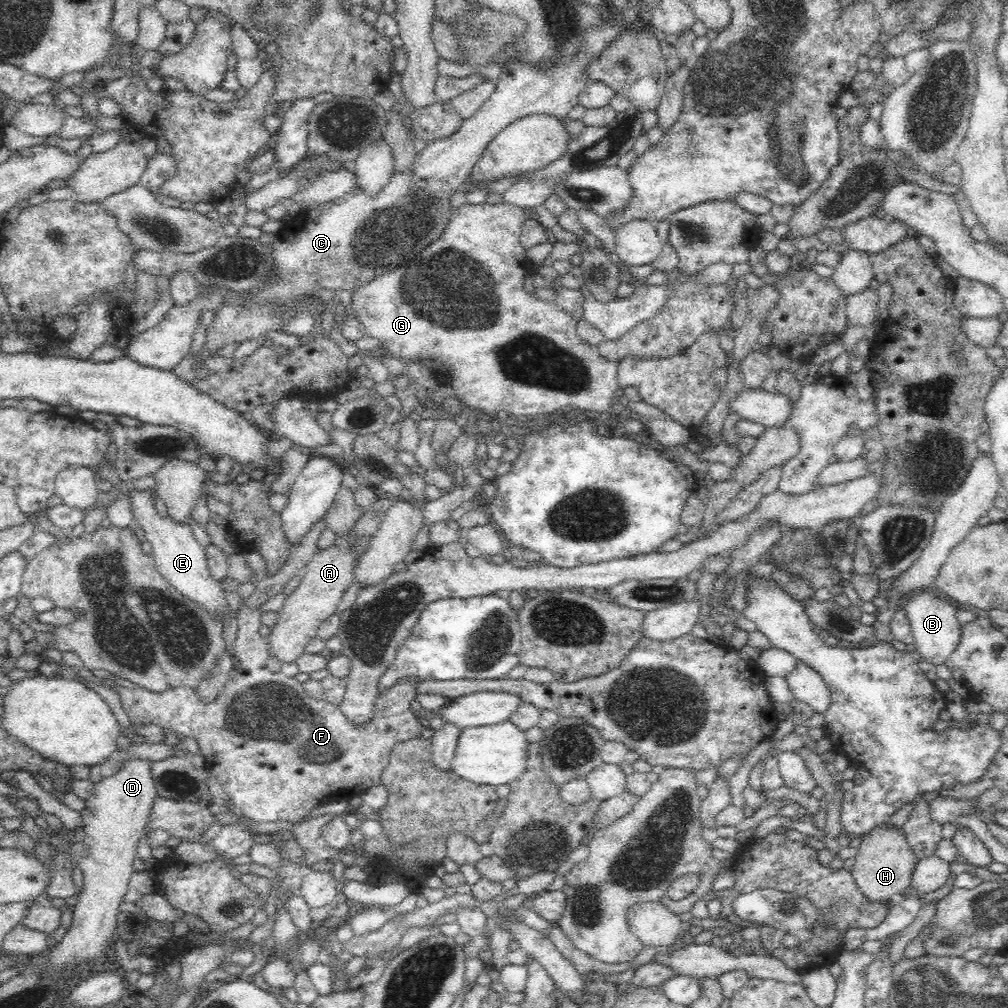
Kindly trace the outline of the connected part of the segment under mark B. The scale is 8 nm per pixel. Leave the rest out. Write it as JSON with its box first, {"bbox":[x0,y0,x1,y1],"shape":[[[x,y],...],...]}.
{"bbox":[901,590,961,667],"shape":[[[925,590],[915,592],[909,600],[904,599],[901,608],[906,613],[913,644],[921,654],[922,660],[929,662],[933,667],[945,664],[946,659],[955,651],[955,646],[959,643],[961,624],[957,619],[957,608],[941,596]]]}

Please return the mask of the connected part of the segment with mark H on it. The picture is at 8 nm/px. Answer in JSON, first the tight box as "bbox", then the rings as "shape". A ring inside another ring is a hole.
{"bbox":[851,824,918,903],"shape":[[[887,824],[878,827],[857,847],[855,864],[851,870],[855,883],[868,901],[892,903],[906,888],[911,886],[911,878],[917,865],[918,857],[908,845],[902,829],[887,829]]]}

